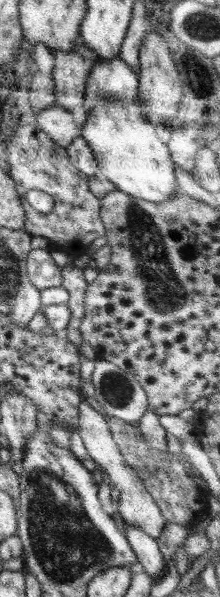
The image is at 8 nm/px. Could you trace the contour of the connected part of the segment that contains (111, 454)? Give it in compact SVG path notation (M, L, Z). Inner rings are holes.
M82 393L79 405L79 429L77 432L81 435L84 446L86 446L86 450L88 450L92 460L96 462L97 467L110 477L110 485L120 491L117 509L122 519L126 524L142 528L150 537L156 539L167 521L161 514L154 498L146 491L140 478L135 474L135 469L124 461L122 453L118 451L118 447L116 447L116 443L112 439L113 435L106 423L106 416L102 415L99 410L95 410L89 404L87 398Z

